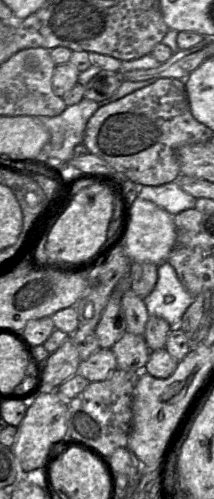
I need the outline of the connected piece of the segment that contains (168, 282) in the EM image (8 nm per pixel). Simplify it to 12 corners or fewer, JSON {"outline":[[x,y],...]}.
{"outline":[[167,261],[144,298],[150,316],[179,325],[194,297]]}

